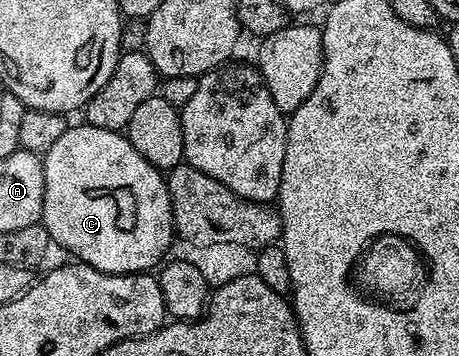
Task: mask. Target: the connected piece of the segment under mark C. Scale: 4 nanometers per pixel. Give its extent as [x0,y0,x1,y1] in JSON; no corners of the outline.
[42,124,176,274]

